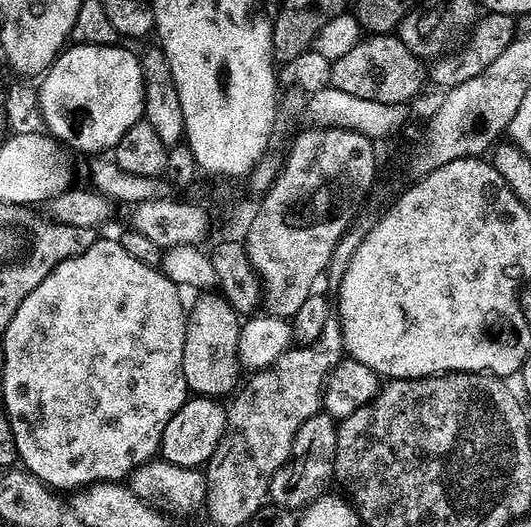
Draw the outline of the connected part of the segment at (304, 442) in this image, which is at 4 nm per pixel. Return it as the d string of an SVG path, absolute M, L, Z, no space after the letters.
M319 411L312 415L312 419L304 419L304 423L300 423L300 431L296 431L289 459L278 468L276 475L272 475L269 500L281 509L301 511L316 498L323 497L335 480L337 438L338 421L326 412Z

